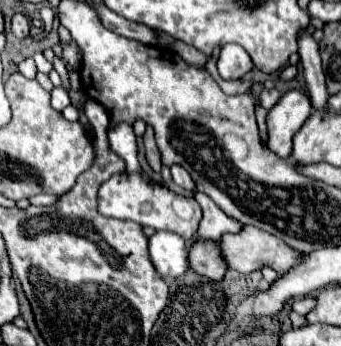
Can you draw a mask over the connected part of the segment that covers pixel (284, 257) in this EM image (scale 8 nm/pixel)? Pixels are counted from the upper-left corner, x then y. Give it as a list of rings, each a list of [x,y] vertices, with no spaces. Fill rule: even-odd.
[[[245,226],[237,234],[225,234],[219,240],[219,250],[227,268],[241,274],[249,274],[263,266],[271,266],[281,274],[285,268],[291,268],[293,260],[299,256],[299,252],[285,242],[253,226]]]

